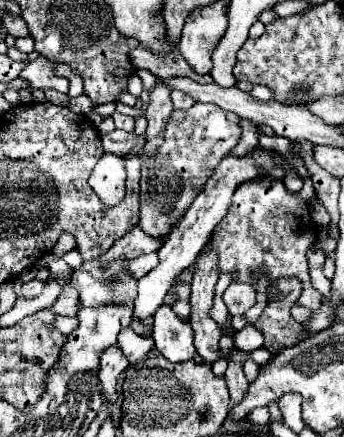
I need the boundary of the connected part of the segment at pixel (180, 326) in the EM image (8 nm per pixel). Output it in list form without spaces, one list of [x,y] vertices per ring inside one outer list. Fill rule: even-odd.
[[[161,306],[155,314],[155,330],[153,330],[155,348],[169,362],[187,362],[193,360],[197,350],[193,346],[193,330],[189,324],[183,324],[175,312],[167,306]]]

